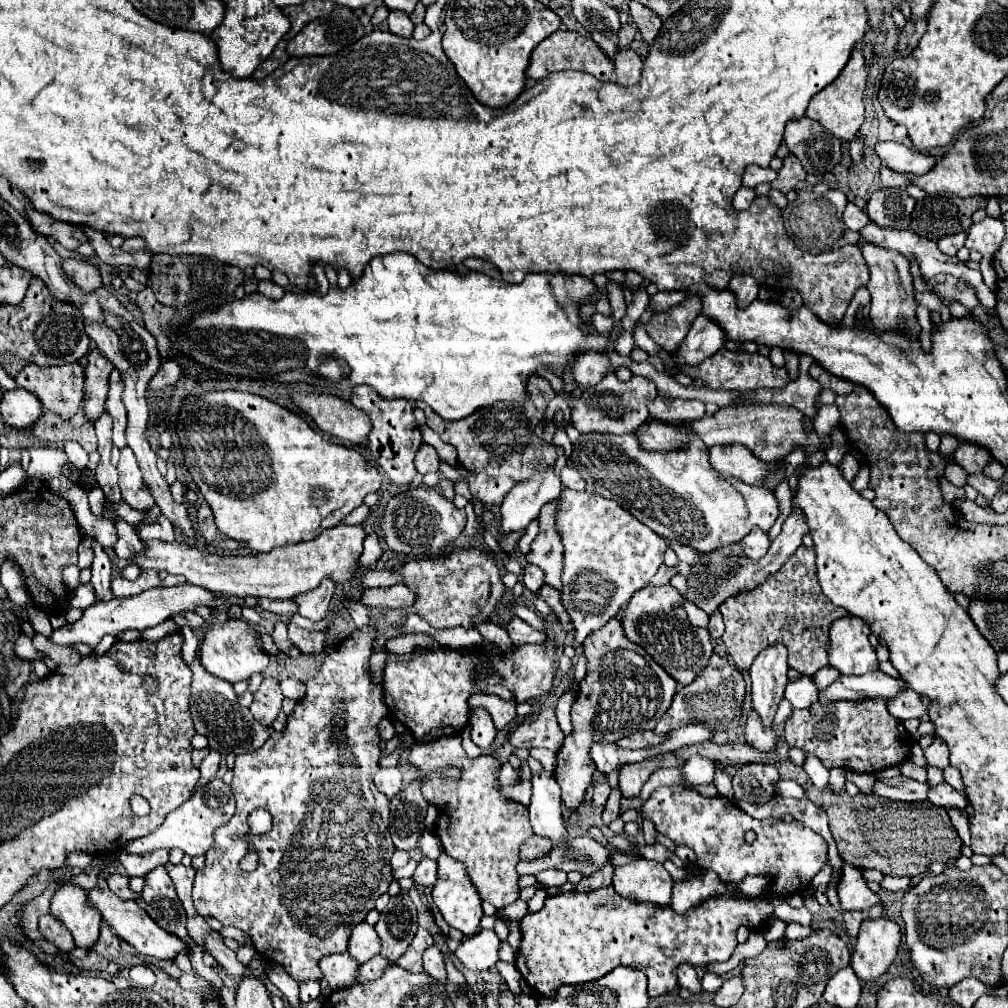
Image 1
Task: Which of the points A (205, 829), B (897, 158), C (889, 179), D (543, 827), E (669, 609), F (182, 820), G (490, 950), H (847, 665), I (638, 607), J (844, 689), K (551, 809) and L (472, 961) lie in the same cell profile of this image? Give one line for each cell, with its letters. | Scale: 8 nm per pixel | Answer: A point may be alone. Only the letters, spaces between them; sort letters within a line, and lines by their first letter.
A F
B
C
D K
E I
G L
H
J

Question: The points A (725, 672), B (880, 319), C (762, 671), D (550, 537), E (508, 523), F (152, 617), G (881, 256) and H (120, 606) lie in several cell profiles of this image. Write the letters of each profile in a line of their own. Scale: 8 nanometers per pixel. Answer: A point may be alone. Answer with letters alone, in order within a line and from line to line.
A
B G
C
D
E
F H

